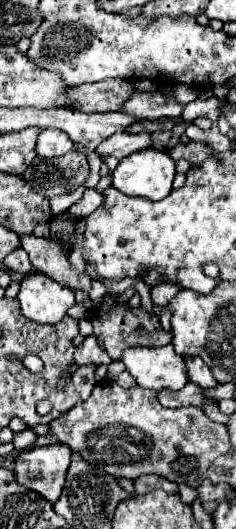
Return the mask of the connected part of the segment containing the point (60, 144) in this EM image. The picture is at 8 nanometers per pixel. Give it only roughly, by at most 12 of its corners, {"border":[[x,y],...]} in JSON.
{"border":[[40,130],[36,154],[58,158],[72,148],[66,132]]}

